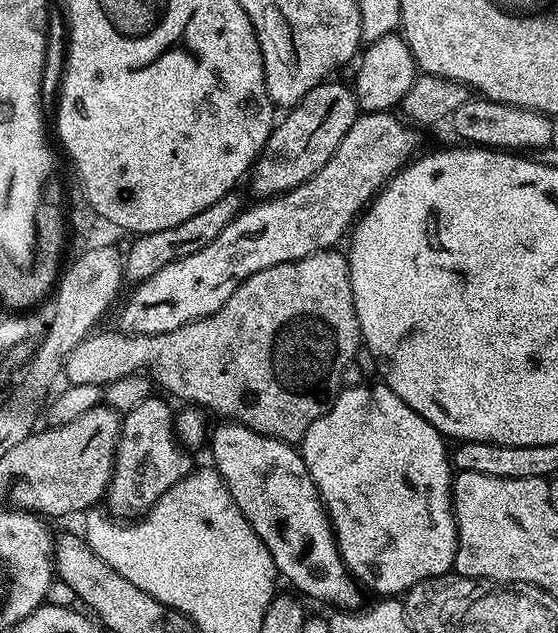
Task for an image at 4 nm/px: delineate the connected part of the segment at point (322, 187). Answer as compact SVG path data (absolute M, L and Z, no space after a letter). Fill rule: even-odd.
M373 110L357 113L354 124L350 124L350 132L342 136L342 144L338 144L334 156L330 156L330 160L326 160L324 167L310 176L310 180L306 180L298 188L287 190L285 194L257 201L257 206L249 205L241 209L238 217L226 224L226 228L222 228L222 233L218 235L218 240L214 240L214 244L206 244L202 252L194 252L194 256L174 260L174 264L158 268L154 276L135 283L120 310L119 329L126 334L174 332L174 328L182 328L182 324L190 324L218 312L218 308L222 308L222 304L226 304L226 300L234 296L238 284L254 276L254 272L262 272L262 268L274 268L274 264L302 260L319 250L333 249L337 245L336 241L344 233L344 237L349 233L350 227L359 219L365 207L387 186L392 176L404 169L417 153L415 150L420 146L420 138L416 131L415 125L409 124L396 112Z

